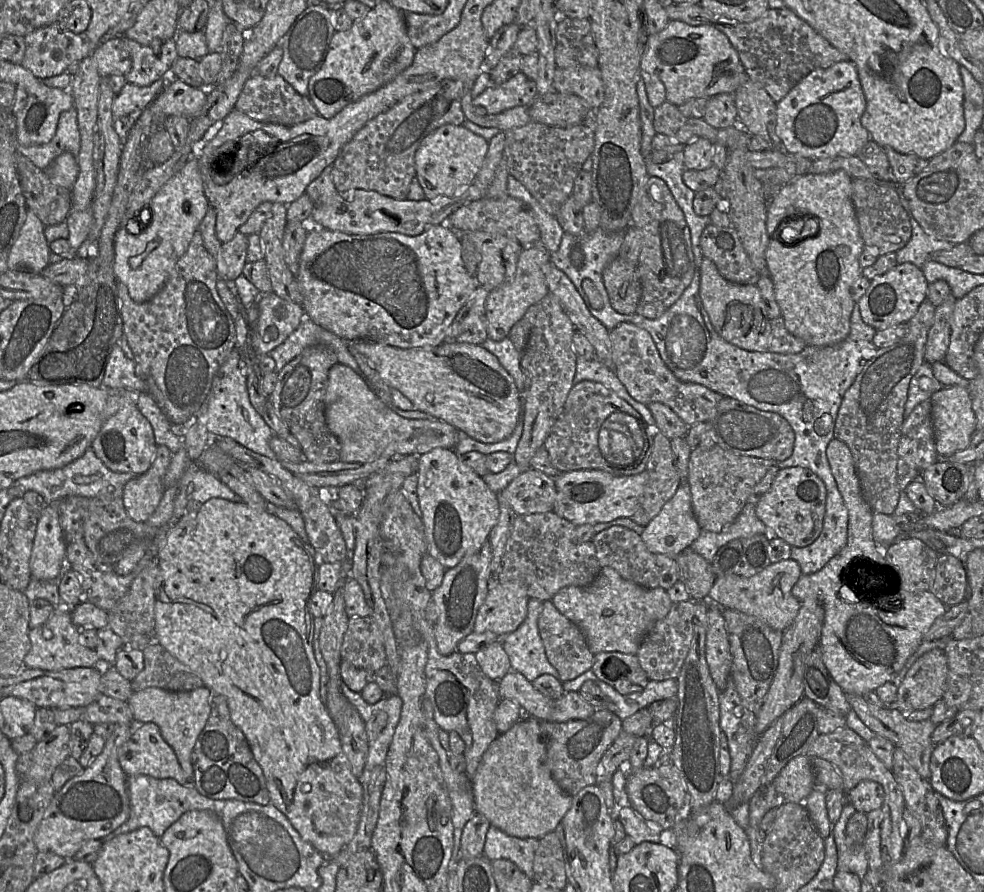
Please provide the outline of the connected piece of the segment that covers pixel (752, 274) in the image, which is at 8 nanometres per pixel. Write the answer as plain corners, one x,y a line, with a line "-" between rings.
707,225
700,236
700,246
703,256
716,265
726,280
756,285
760,274
753,267
733,226

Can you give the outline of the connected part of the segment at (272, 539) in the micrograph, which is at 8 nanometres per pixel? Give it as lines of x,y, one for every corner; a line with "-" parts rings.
211,498
195,511
175,520
159,550
154,630
155,642
195,672
213,694
226,697
232,722
244,733
255,760
263,770
271,803
288,818
303,840
312,844
323,855
335,856
351,842
357,832
362,812
363,788
351,770
338,729
320,697
320,668
314,656
312,642
314,616
309,610
309,600
317,591
319,564
312,545
304,543
288,523
267,509
257,509
243,501

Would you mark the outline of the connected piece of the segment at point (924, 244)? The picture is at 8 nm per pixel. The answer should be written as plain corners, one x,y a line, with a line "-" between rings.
898,186
896,190
912,228
909,242
896,251
896,261
898,264
909,262
921,269
927,261
932,261
930,259
934,252
950,250
955,245
927,235
912,215
909,203
903,194
903,186

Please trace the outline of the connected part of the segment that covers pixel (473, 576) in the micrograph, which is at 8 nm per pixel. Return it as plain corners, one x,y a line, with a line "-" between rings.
487,541
478,553
466,556
455,567
446,569
441,585
432,592
431,601
438,609
434,635
440,654
450,655
457,651
459,642
473,632
478,610
489,591
490,563
491,547

